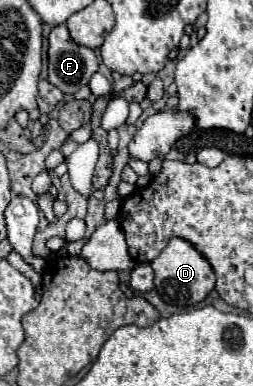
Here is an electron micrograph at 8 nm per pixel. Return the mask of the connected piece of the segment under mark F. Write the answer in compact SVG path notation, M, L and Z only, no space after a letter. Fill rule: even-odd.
M59 24L49 34L49 82L63 94L75 94L87 86L97 72L99 62L91 48L71 40L65 24Z

